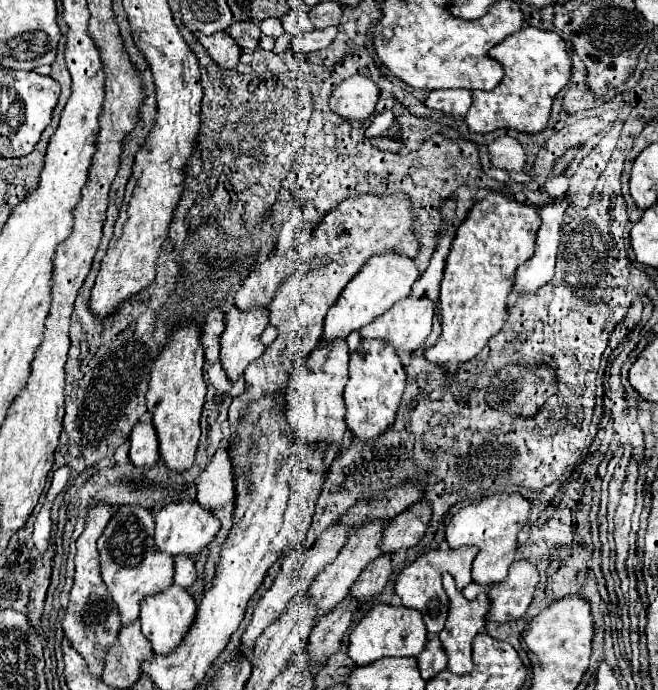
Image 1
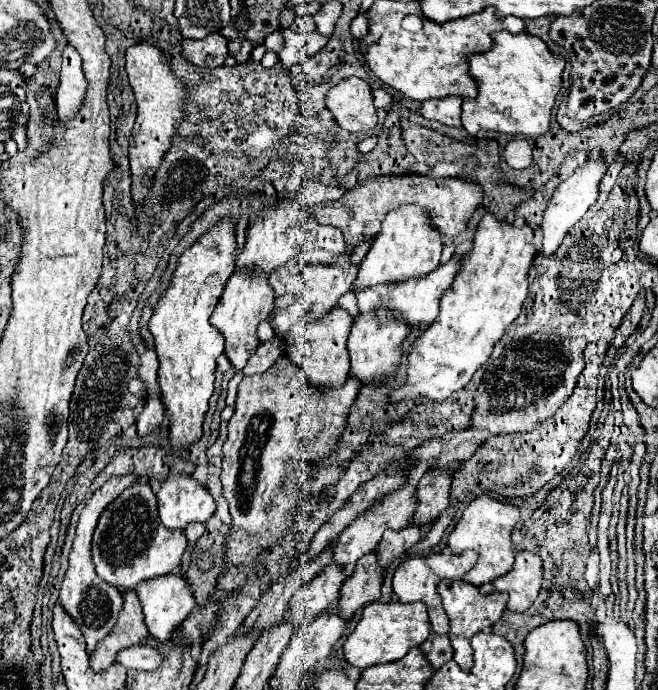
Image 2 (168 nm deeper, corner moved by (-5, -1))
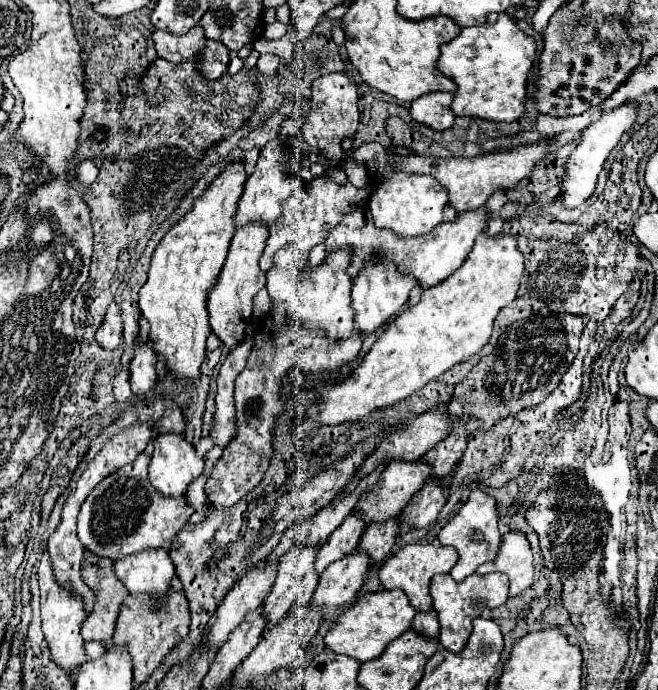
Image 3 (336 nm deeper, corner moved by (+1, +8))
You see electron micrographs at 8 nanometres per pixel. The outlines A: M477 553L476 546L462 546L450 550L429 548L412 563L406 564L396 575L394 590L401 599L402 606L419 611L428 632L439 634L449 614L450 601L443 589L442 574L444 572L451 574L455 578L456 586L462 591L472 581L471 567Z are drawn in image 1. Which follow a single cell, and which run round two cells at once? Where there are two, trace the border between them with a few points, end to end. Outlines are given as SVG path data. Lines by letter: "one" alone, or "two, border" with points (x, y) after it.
A: one

